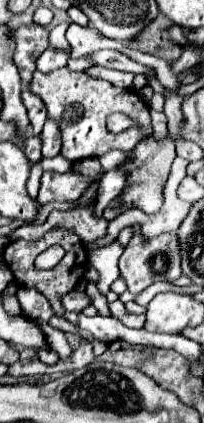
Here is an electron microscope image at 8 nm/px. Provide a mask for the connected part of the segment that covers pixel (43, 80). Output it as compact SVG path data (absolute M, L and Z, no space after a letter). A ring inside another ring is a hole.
M61 67L51 73L35 71L31 81L31 91L35 91L35 95L39 95L45 101L49 117L53 117L59 123L59 129L63 135L61 155L71 161L79 161L85 157L101 157L111 149L131 151L143 135L151 133L149 107L131 89L121 89L107 81L91 79L85 73L75 73L75 71L69 71L67 67ZM115 111L123 111L141 127L131 127L119 135L109 133L105 127L105 121Z

